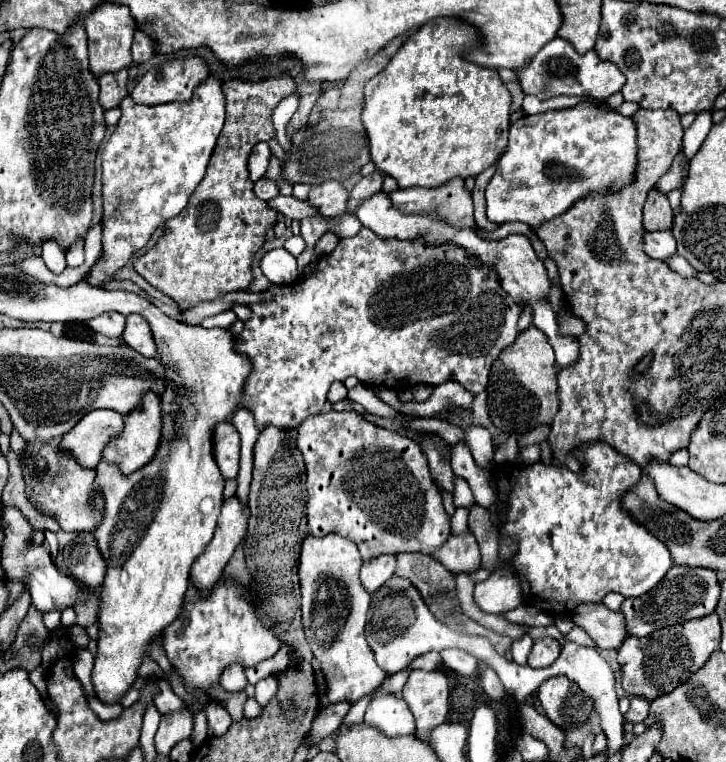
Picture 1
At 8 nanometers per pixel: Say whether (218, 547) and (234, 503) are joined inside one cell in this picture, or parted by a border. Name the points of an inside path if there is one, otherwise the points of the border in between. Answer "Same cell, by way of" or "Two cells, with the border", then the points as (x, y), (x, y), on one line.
Same cell, by way of (218, 545)

